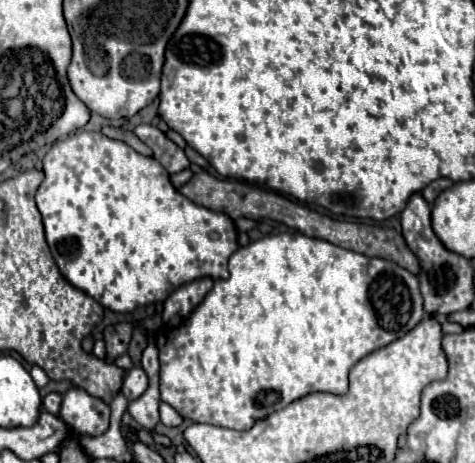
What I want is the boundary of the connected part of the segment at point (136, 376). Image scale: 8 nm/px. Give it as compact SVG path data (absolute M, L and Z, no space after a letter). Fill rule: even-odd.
M132 367L126 377L124 377L124 383L122 383L122 393L128 401L132 399L138 399L148 387L148 375L144 373L142 367Z

